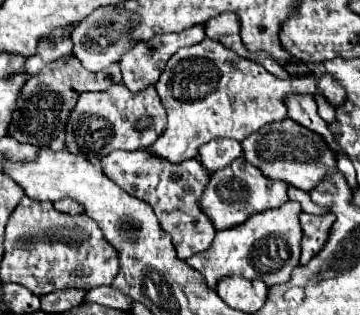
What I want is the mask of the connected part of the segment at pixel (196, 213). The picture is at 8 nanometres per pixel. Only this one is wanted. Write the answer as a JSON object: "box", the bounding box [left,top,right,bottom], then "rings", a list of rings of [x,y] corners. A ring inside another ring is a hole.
{"box":[102,150,216,260],"rings":[[[116,150],[102,158],[102,170],[122,190],[140,200],[146,200],[152,206],[160,226],[172,236],[180,258],[186,260],[188,256],[202,252],[212,244],[216,228],[200,208],[200,196],[208,186],[210,174],[204,172],[196,158],[184,160],[184,164],[168,164],[168,160],[156,160],[156,156],[148,156],[148,150]]]}

